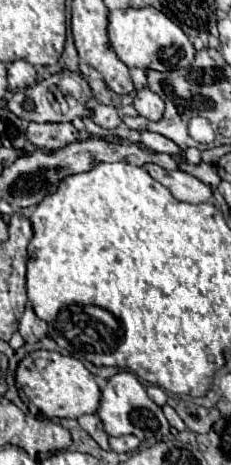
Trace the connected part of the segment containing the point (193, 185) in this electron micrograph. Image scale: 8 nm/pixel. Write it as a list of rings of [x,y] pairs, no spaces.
[[[145,165],[145,169],[149,171],[149,175],[159,181],[161,185],[165,185],[173,197],[177,201],[185,201],[185,203],[205,203],[213,197],[213,189],[207,187],[205,183],[201,183],[199,179],[191,177],[189,173],[183,173],[183,171],[165,171],[163,167],[159,165]]]

